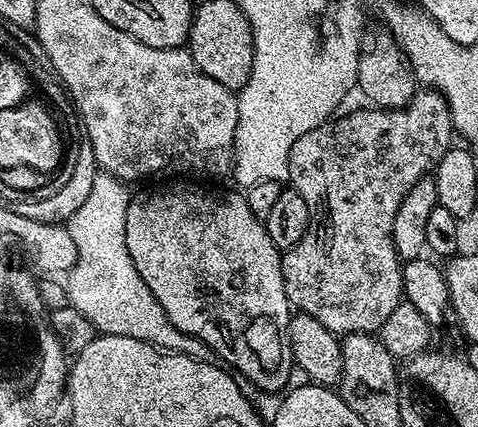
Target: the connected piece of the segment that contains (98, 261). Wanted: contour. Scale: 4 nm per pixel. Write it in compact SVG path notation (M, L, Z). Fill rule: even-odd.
M98 174L84 205L80 205L68 221L70 236L76 241L76 265L64 279L70 306L88 317L103 335L136 337L162 351L191 355L194 359L209 356L208 345L194 335L180 333L180 329L168 321L168 313L160 309L160 301L152 297L152 289L144 285L144 277L136 273L136 265L132 265L132 257L128 257L124 225L132 195L126 192L126 187L127 184L115 175Z

